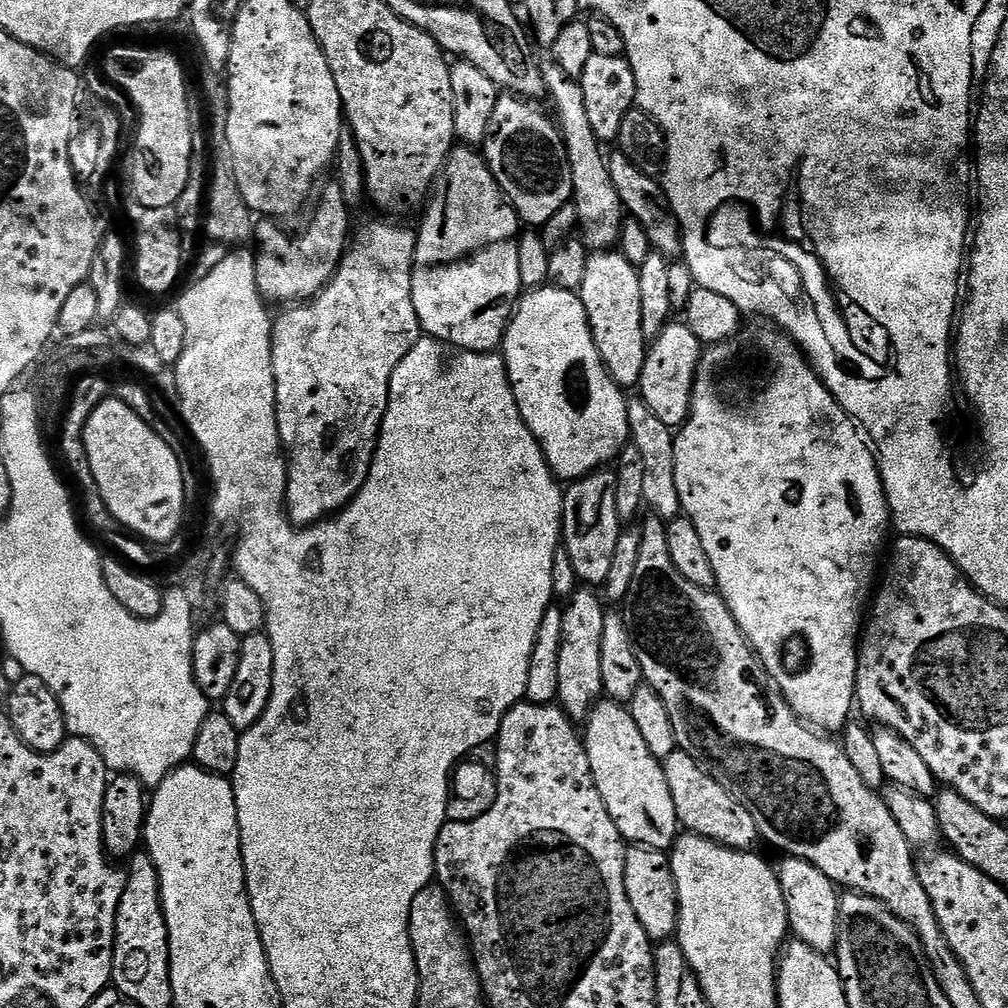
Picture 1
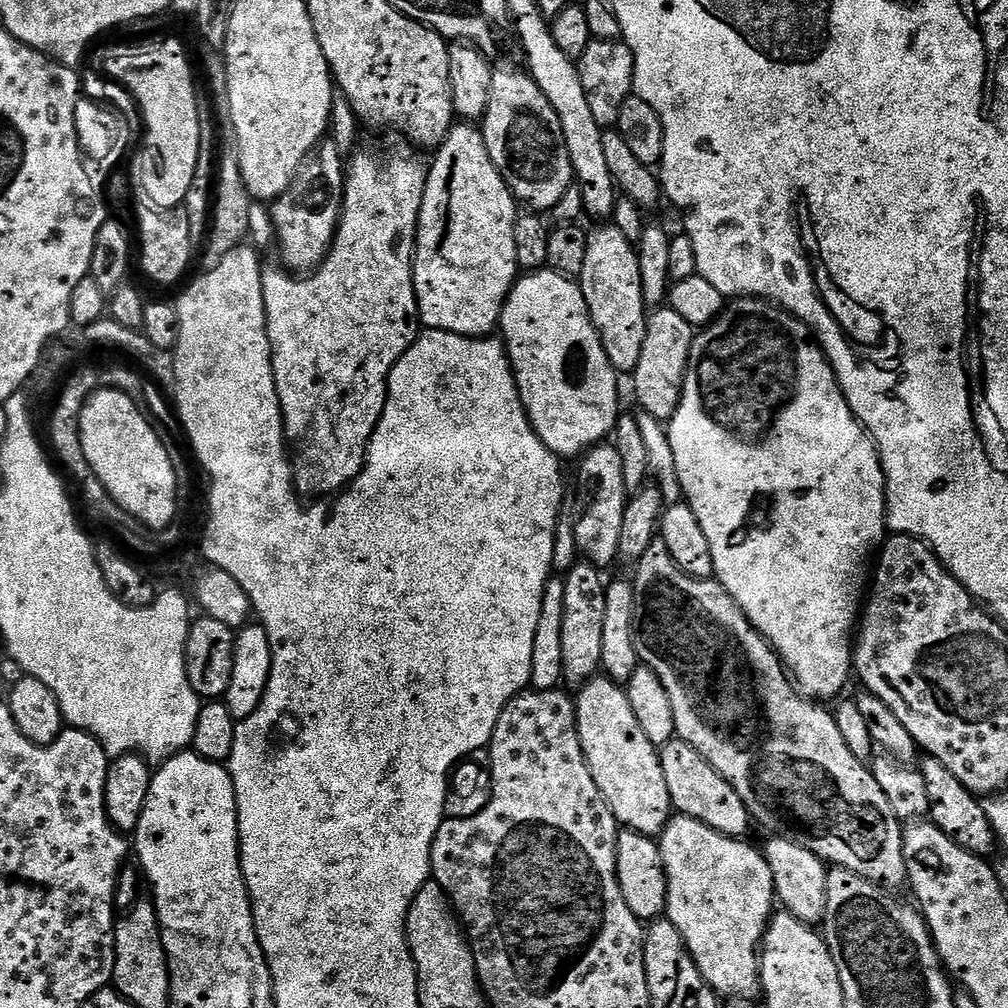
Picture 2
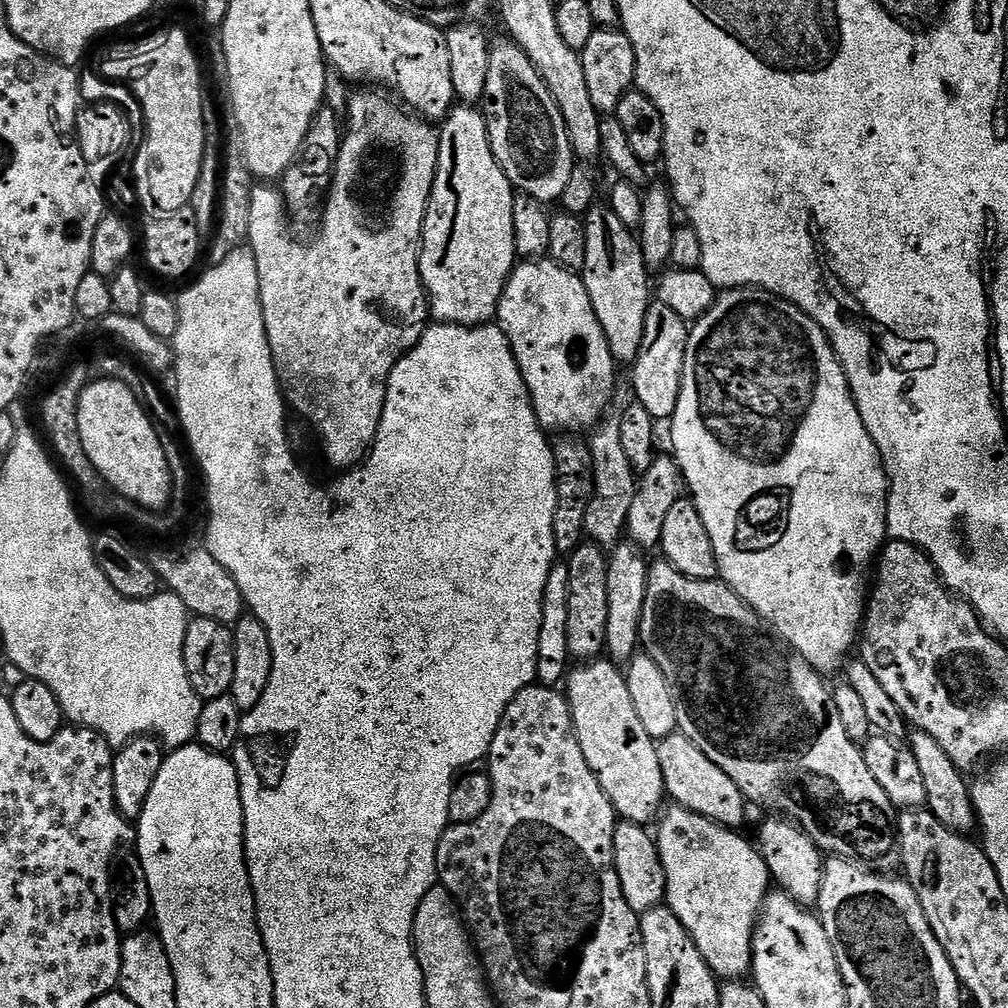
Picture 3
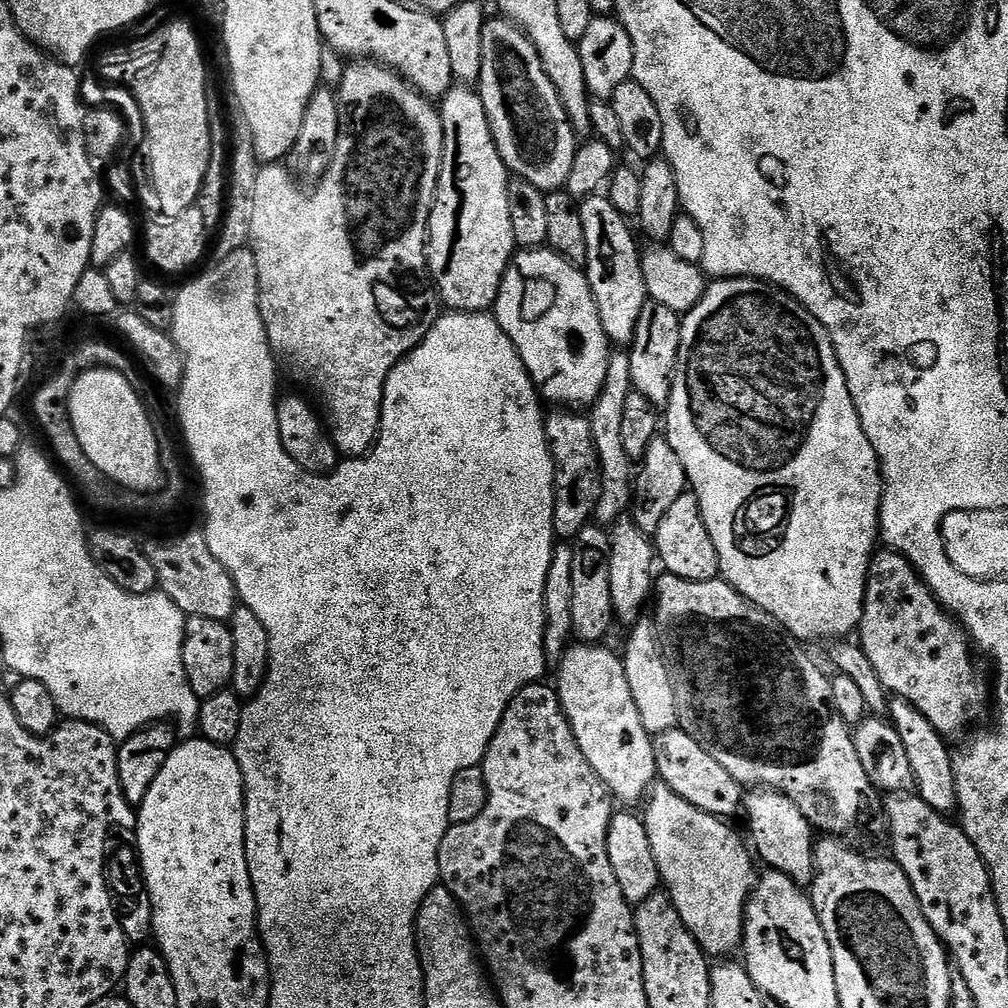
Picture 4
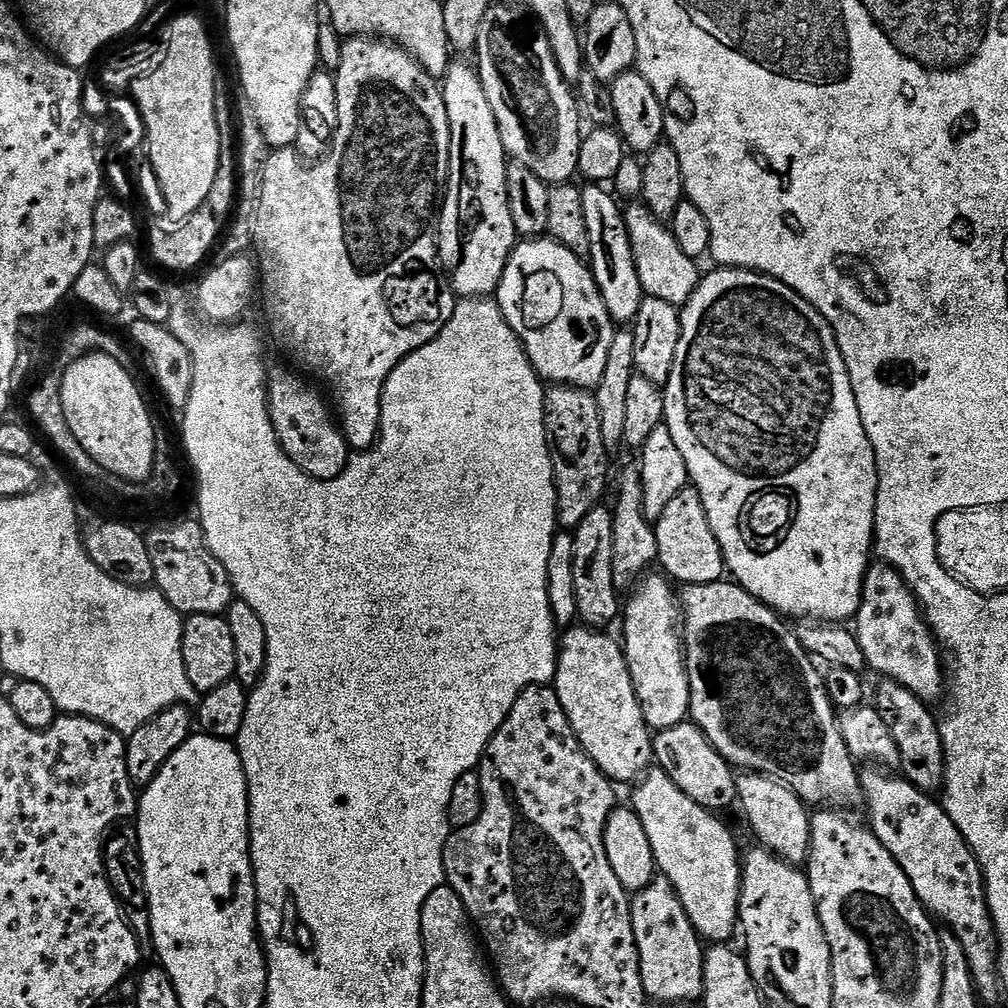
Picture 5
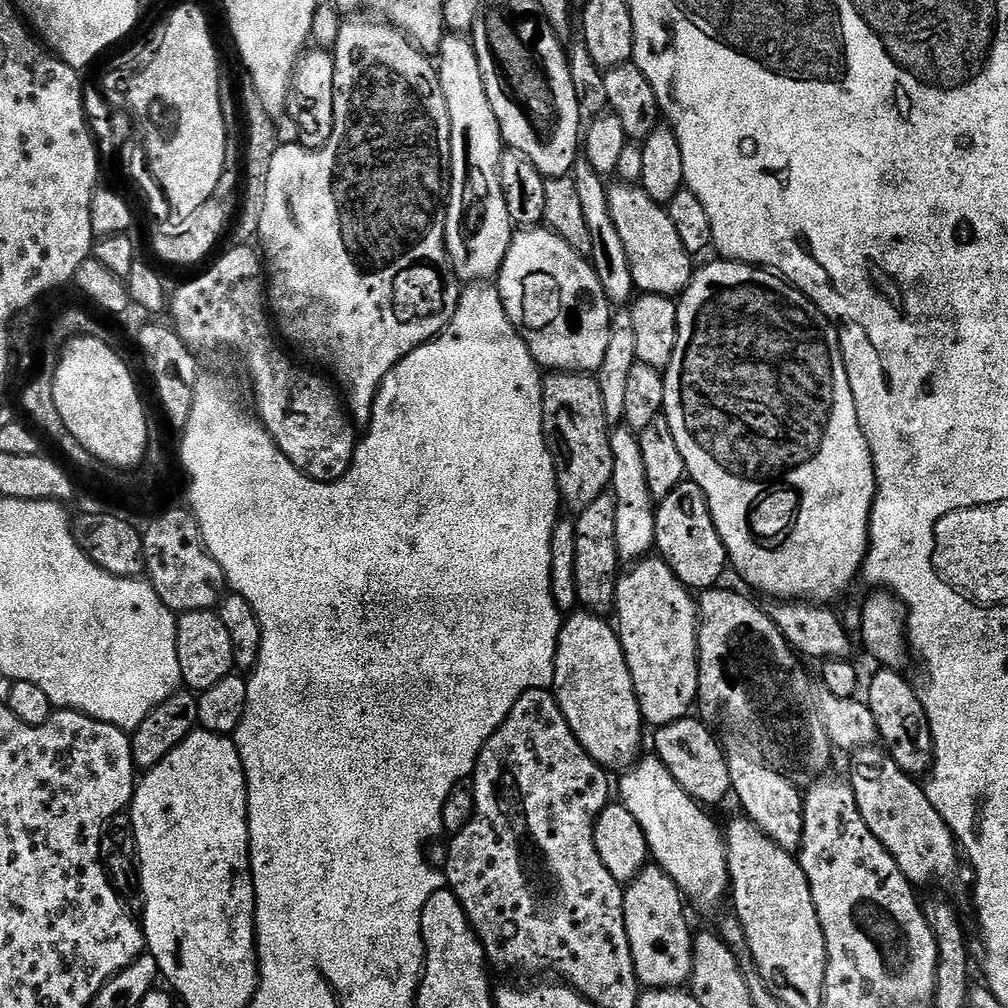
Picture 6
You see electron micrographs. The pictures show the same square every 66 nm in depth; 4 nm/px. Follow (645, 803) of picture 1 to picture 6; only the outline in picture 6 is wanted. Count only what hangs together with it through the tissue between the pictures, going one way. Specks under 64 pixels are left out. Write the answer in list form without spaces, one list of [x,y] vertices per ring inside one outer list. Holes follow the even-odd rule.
[[[576,610],[561,623],[554,695],[570,730],[574,730],[574,738],[578,738],[586,754],[605,770],[624,770],[641,755],[640,739],[644,736],[646,721],[640,713],[620,633],[604,619],[594,612]]]

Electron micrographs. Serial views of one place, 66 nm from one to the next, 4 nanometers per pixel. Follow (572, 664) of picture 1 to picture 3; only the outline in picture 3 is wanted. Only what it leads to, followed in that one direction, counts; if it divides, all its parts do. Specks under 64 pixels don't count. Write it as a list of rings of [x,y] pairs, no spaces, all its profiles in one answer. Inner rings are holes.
[[[582,542],[566,560],[569,570],[569,618],[566,638],[569,657],[576,662],[591,662],[605,651],[608,556],[598,544]]]

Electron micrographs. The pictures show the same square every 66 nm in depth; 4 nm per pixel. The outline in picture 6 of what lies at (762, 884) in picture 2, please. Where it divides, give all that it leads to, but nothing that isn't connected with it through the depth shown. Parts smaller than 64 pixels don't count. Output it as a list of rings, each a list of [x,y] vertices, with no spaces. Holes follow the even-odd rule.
[[[637,759],[621,775],[625,776],[620,780],[619,803],[638,818],[638,826],[642,826],[646,834],[651,859],[670,874],[685,901],[692,903],[693,900],[700,908],[712,908],[723,896],[725,899],[730,888],[725,837],[704,813],[707,811],[674,782],[674,774],[666,770],[661,760],[644,759]]]

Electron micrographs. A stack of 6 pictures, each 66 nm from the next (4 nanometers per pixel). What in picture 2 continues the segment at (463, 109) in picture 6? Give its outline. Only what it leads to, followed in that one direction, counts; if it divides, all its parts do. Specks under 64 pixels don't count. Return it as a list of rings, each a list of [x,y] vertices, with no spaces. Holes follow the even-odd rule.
[[[468,122],[457,123],[449,130],[435,156],[436,161],[431,161],[428,170],[420,221],[416,227],[416,255],[412,257],[420,323],[425,329],[437,328],[459,336],[484,338],[497,331],[504,304],[518,279],[514,234],[518,201],[508,189],[498,166],[494,166],[479,127]]]

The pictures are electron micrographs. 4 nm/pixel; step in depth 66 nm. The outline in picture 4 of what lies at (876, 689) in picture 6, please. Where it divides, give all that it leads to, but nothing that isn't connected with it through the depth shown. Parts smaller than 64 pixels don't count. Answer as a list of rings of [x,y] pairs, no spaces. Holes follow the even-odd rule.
[[[896,698],[888,705],[887,719],[898,730],[898,738],[902,738],[902,747],[906,750],[906,758],[910,762],[912,771],[912,783],[915,791],[924,799],[926,806],[930,806],[935,812],[952,814],[957,811],[956,783],[952,773],[953,753],[948,752],[945,737],[940,735],[930,722],[910,702]]]

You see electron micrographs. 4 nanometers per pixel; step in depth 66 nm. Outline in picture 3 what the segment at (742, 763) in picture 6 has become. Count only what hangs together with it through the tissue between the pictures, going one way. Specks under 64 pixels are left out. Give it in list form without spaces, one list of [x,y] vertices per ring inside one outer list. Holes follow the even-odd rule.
[[[768,818],[760,828],[758,851],[760,857],[766,862],[769,877],[774,881],[775,887],[792,898],[794,902],[805,906],[815,905],[824,873],[825,857],[816,843],[806,833],[797,828],[787,818]]]

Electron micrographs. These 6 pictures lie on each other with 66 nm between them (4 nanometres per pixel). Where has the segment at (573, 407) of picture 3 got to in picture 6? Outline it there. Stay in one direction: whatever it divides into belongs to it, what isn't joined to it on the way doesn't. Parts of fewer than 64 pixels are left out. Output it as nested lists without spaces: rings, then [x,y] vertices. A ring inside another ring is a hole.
[[[531,226],[517,231],[510,242],[510,250],[506,250],[506,258],[502,262],[498,273],[498,287],[502,306],[510,318],[513,326],[520,331],[521,338],[526,342],[530,354],[537,365],[544,370],[559,370],[562,372],[595,373],[602,366],[602,358],[606,358],[606,345],[610,342],[610,326],[612,325],[613,305],[602,290],[602,282],[598,282],[598,274],[592,269],[591,263],[581,253],[575,252],[566,241],[547,226]]]

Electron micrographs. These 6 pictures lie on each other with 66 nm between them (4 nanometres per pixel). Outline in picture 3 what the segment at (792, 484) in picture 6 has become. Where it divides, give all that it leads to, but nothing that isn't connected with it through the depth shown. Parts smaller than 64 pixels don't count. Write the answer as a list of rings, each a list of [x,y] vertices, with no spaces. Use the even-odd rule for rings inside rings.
[[[729,288],[721,291],[715,302],[691,325],[682,362],[680,393],[670,427],[671,451],[680,468],[687,495],[702,518],[702,526],[706,526],[706,534],[710,534],[710,542],[720,567],[719,579],[736,591],[761,621],[809,667],[820,674],[834,671],[840,663],[841,667],[849,655],[847,652],[851,648],[853,651],[861,635],[870,569],[886,540],[886,477],[880,463],[880,451],[858,414],[858,406],[848,388],[848,379],[840,359],[836,357],[836,351],[832,349],[832,343],[828,341],[822,326],[818,326],[814,318],[810,318],[790,301],[772,292],[764,292],[761,288]]]

